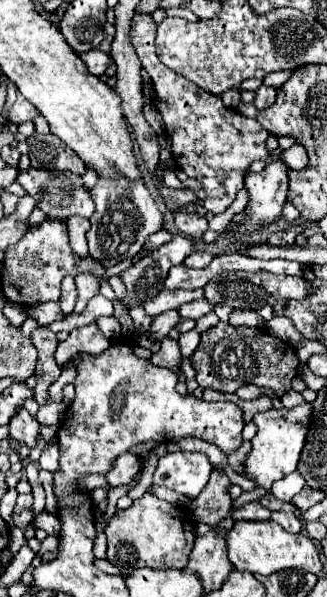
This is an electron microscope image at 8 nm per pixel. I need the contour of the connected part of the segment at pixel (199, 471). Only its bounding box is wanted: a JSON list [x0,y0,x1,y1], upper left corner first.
[154,453,212,499]

